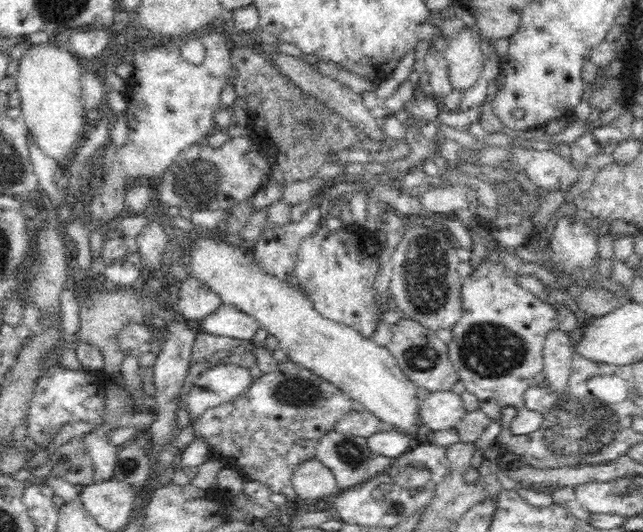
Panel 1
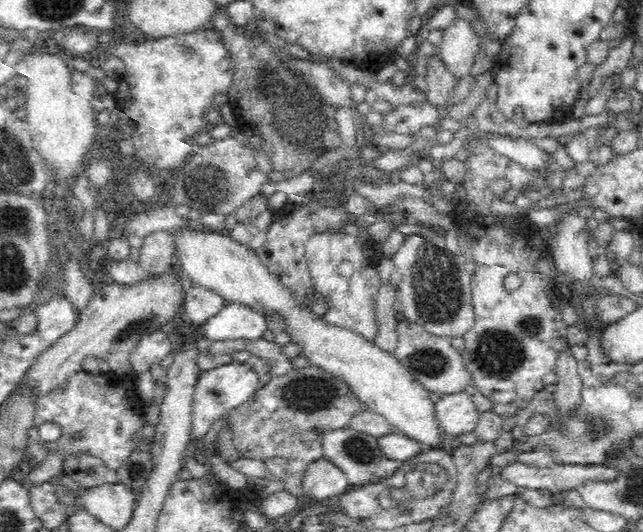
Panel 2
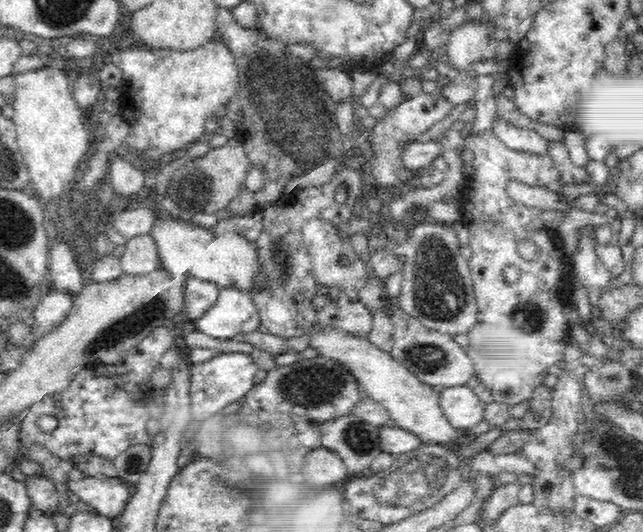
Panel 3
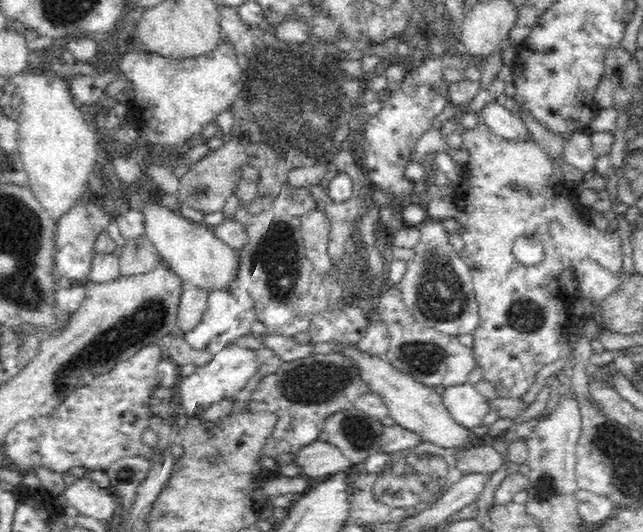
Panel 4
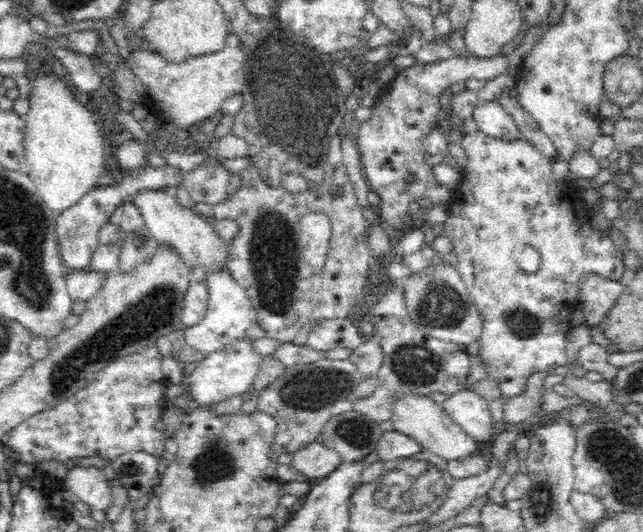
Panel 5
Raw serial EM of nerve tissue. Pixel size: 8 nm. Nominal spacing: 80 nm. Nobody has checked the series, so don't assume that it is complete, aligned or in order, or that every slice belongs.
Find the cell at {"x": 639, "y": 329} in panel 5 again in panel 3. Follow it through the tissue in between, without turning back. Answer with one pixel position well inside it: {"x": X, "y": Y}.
{"x": 613, "y": 304}

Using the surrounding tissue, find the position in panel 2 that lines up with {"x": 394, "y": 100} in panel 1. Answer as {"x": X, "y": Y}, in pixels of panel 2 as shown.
{"x": 386, "y": 97}

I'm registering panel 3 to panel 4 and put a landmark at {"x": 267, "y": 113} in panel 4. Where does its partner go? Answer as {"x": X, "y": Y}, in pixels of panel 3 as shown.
{"x": 265, "y": 111}

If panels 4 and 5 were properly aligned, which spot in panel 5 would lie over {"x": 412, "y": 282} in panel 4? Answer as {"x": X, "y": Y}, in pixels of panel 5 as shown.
{"x": 409, "y": 288}

